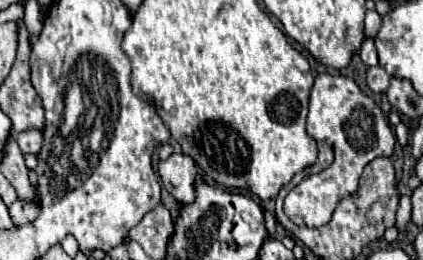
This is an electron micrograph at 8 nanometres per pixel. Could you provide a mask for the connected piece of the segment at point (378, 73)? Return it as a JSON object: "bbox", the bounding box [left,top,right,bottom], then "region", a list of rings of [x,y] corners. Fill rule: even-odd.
{"bbox":[368,66,390,92],"region":[[[380,66],[368,68],[368,86],[370,86],[374,92],[386,92],[388,84],[390,84],[390,76],[386,74],[384,68],[380,68]]]}

